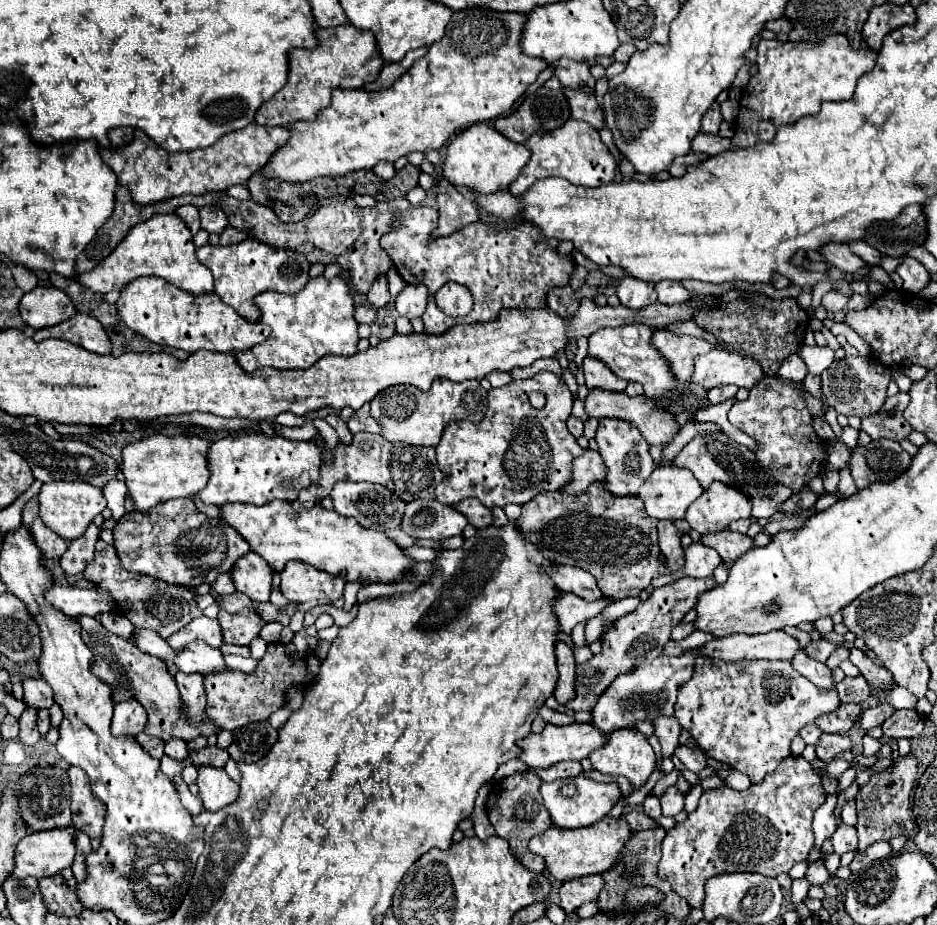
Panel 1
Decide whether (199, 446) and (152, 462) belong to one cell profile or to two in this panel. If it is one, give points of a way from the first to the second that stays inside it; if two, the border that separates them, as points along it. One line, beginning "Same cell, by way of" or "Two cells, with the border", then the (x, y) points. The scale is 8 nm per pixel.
Same cell, by way of (164, 464)

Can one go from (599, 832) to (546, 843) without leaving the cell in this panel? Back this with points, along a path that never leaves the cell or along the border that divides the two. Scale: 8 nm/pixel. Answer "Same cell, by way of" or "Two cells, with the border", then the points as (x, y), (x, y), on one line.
Same cell, by way of (559, 843)

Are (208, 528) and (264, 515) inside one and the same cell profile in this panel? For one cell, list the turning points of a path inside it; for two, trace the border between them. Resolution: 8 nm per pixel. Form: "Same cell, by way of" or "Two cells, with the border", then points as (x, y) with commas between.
Two cells, with the border (221, 518), (224, 518), (224, 521), (227, 521), (246, 539), (250, 544), (250, 551)

